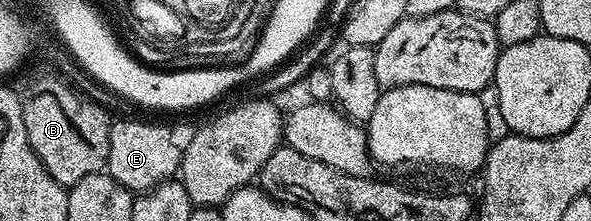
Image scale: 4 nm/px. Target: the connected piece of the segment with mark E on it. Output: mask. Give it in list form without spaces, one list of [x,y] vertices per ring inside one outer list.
[[[116,121],[111,128],[111,135],[109,136],[109,156],[107,157],[107,165],[105,167],[106,173],[113,176],[113,180],[120,182],[123,187],[132,192],[150,192],[164,180],[171,180],[178,175],[179,164],[181,161],[181,146],[180,143],[175,143],[175,138],[163,126],[158,126],[155,122],[118,122]]]

